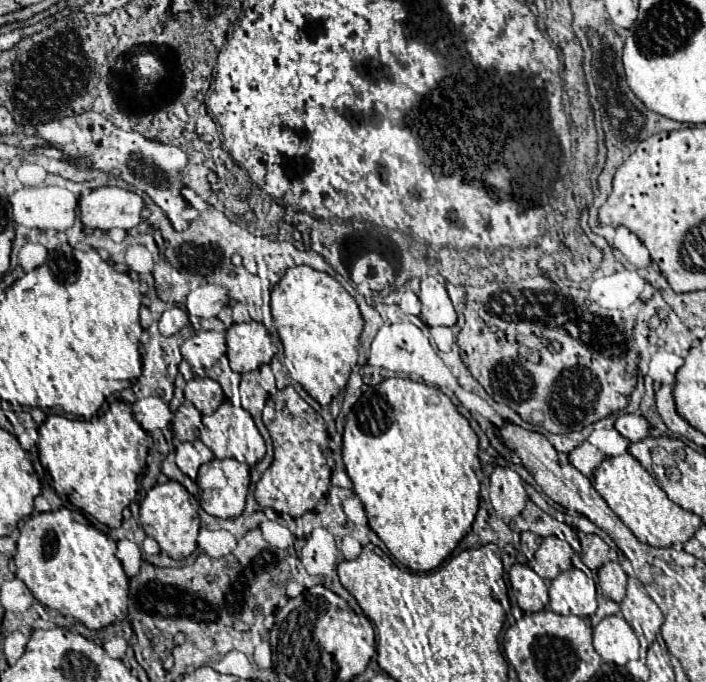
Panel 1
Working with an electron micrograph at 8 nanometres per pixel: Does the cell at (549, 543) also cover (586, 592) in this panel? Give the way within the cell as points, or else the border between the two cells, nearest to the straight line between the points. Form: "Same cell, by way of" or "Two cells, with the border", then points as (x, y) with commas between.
Two cells, with the border (548, 583), (558, 577), (560, 573), (572, 569), (573, 566), (583, 571), (588, 577), (595, 577)

